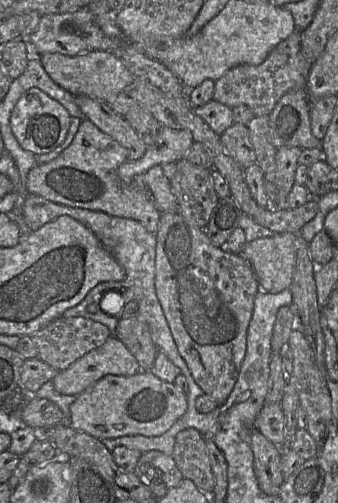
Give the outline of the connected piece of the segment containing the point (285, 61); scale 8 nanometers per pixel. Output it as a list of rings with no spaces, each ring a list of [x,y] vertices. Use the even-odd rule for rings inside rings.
[[[301,32],[292,33],[278,44],[260,65],[238,65],[229,69],[215,82],[213,99],[234,108],[245,105],[255,116],[270,115],[279,100],[291,90],[307,88],[307,79],[312,65],[305,59],[301,49]]]

